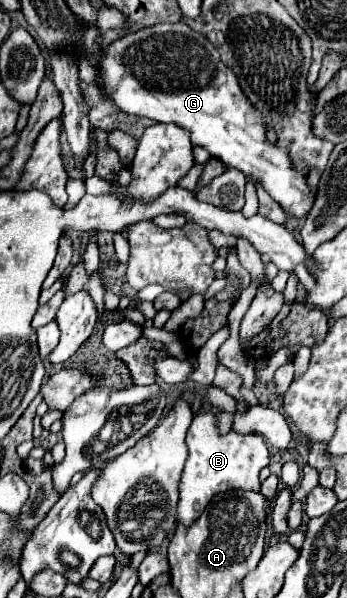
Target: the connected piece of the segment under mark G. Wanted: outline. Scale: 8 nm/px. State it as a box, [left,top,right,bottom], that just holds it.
[102,23,314,217]

